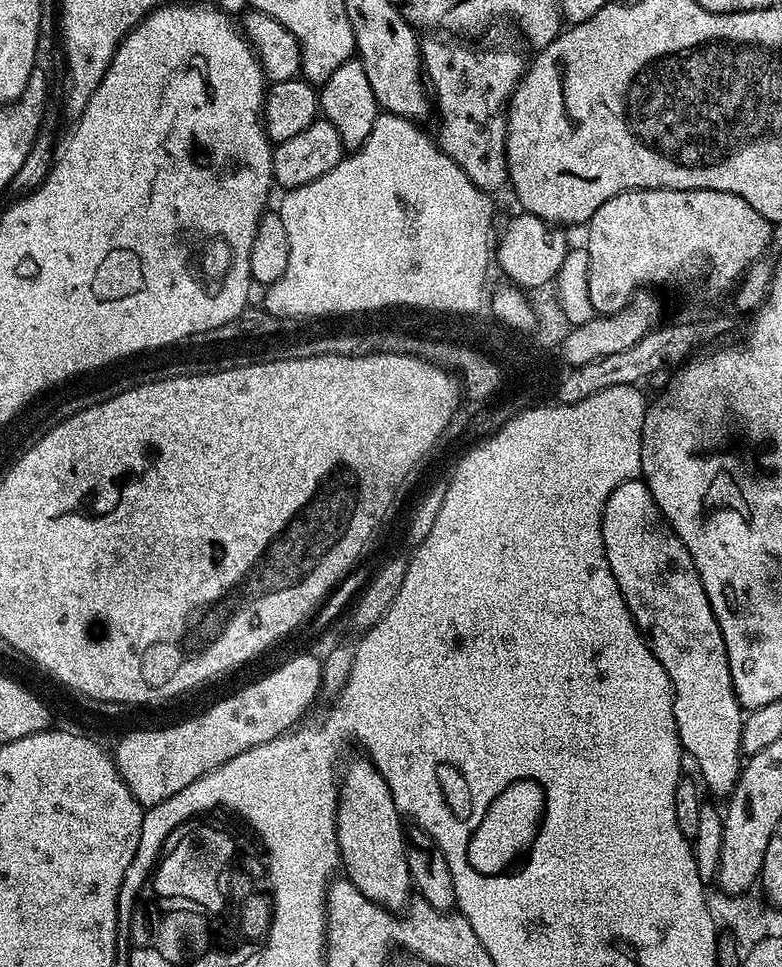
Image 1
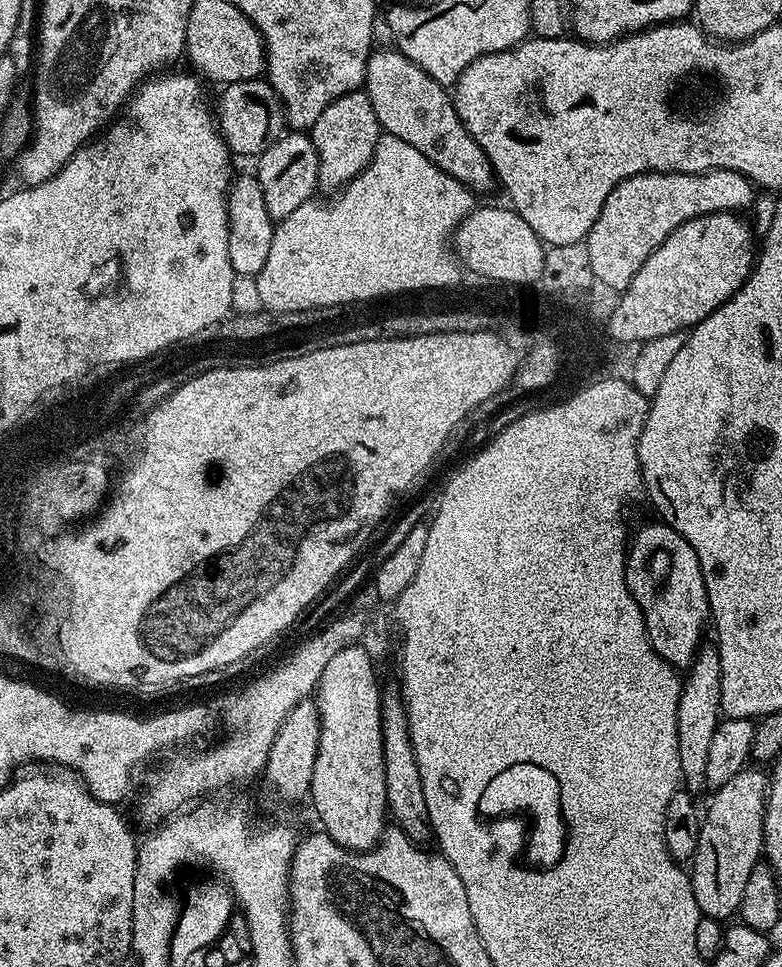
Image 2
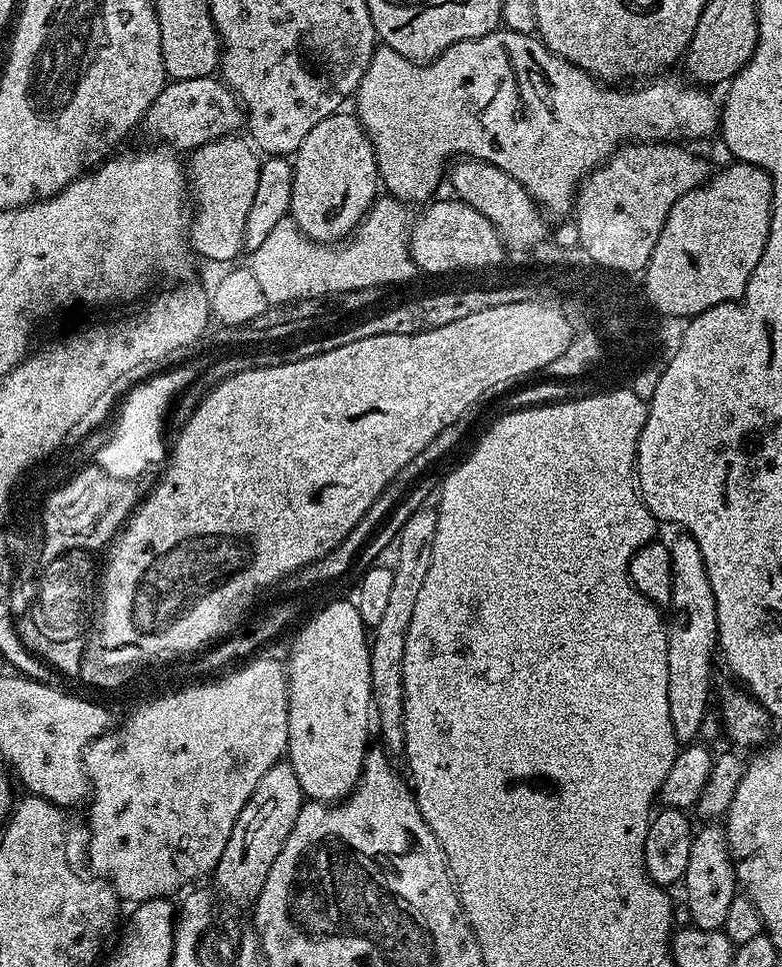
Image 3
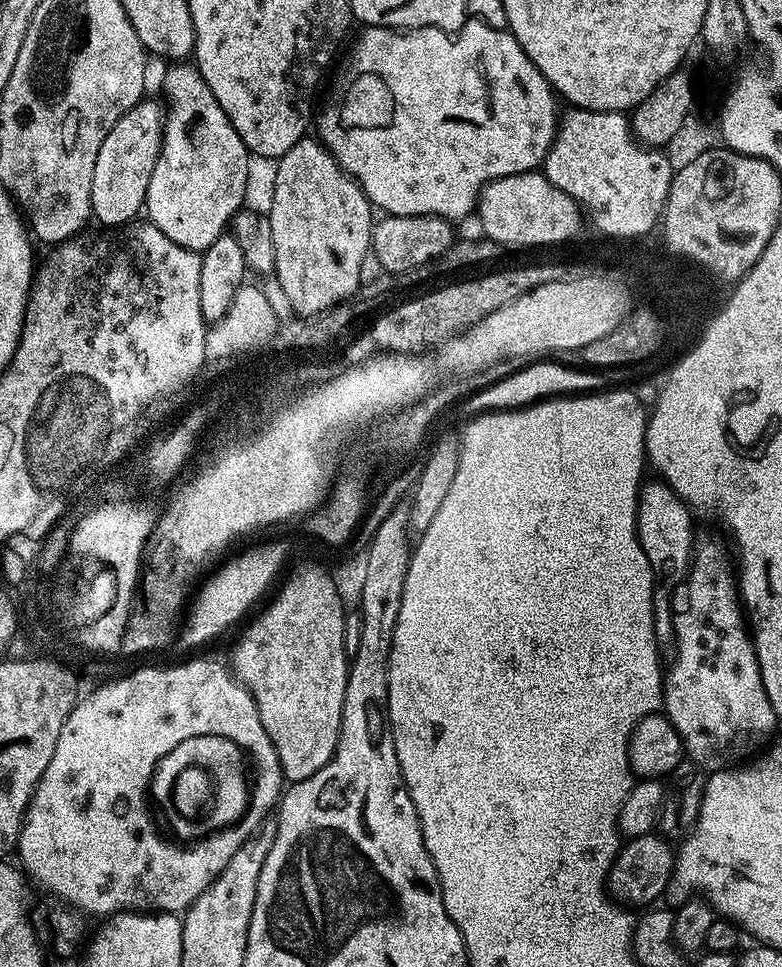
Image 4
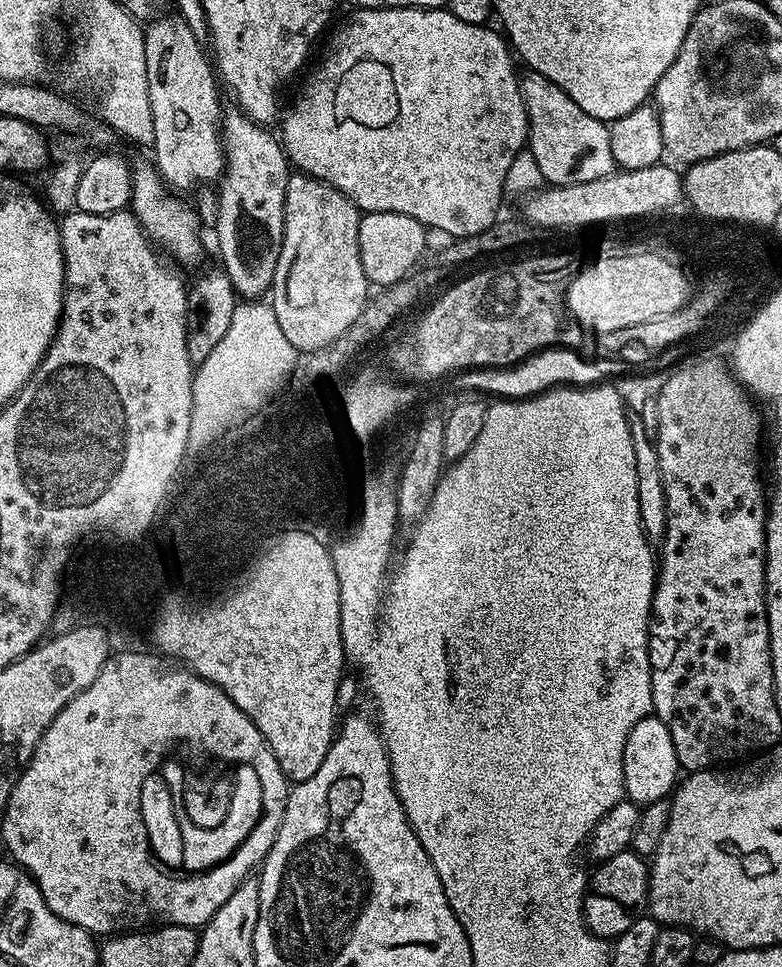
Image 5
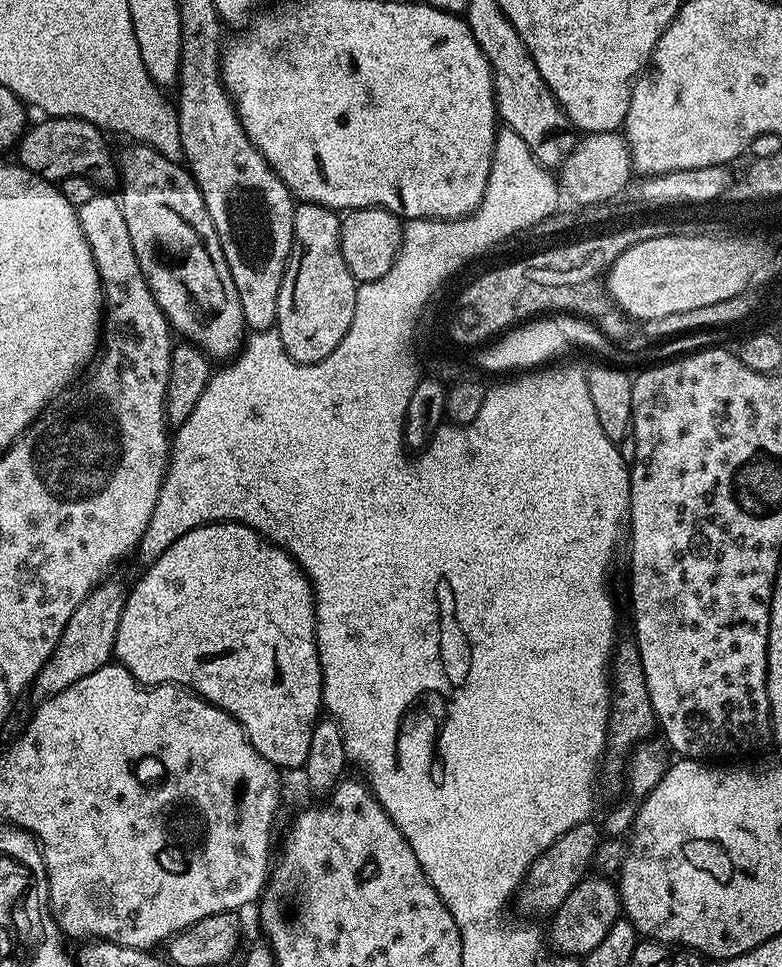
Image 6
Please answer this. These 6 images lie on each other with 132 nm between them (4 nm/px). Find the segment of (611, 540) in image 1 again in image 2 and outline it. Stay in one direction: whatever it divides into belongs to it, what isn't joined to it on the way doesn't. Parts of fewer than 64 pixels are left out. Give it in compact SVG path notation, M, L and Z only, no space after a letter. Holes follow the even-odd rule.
M663 522L635 529L624 562L626 586L642 610L654 650L677 670L687 669L702 646L704 623L710 620L708 595L698 554L678 530Z

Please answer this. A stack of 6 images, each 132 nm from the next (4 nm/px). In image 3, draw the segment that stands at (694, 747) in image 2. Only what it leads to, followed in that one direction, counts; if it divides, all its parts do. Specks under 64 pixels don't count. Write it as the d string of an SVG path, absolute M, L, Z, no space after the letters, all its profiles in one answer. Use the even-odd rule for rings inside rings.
M680 534L676 541L671 541L670 547L672 549L672 602L670 611L673 612L672 620L670 616L670 631L668 634L668 645L666 646L666 666L668 667L668 693L669 693L669 707L671 725L674 726L675 738L677 743L681 745L688 745L693 743L698 737L701 724L710 707L708 704L712 696L712 655L717 655L718 652L718 637L716 631L718 630L718 622L716 621L716 603L714 602L714 590L710 586L710 578L706 574L706 566L702 558L702 550L698 550L698 542L694 542L694 538L687 534Z

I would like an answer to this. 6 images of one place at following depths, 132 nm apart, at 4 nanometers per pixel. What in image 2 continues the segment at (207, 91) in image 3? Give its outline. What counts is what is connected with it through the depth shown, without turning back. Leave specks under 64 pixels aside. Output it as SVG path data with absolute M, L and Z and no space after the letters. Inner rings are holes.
M257 78L223 85L220 101L214 104L214 119L220 129L229 153L259 158L270 145L286 134L284 104L267 79Z

